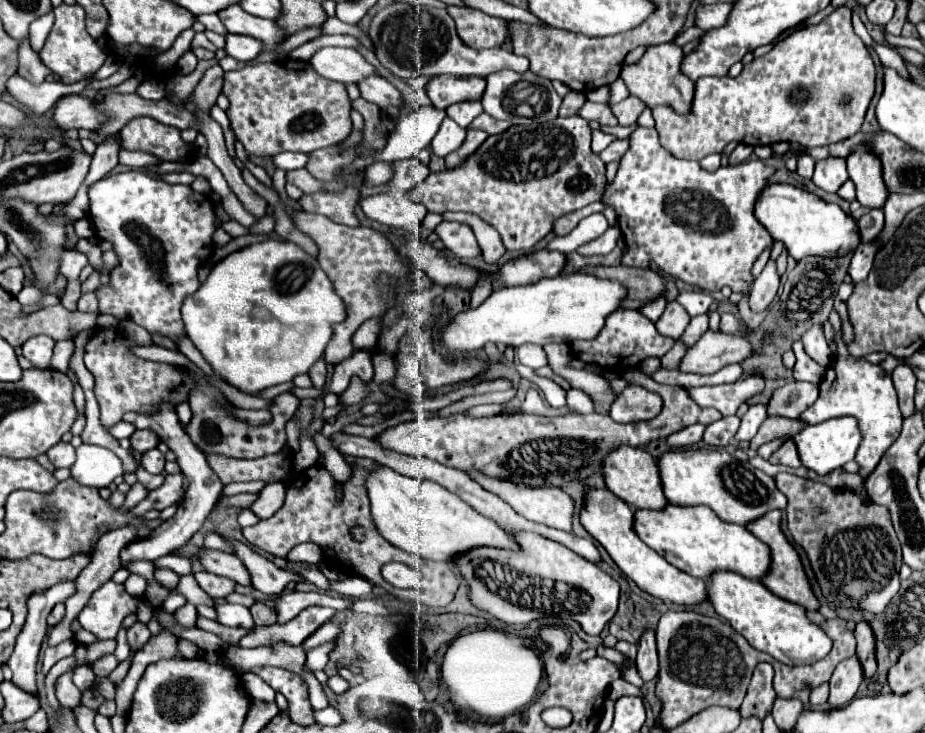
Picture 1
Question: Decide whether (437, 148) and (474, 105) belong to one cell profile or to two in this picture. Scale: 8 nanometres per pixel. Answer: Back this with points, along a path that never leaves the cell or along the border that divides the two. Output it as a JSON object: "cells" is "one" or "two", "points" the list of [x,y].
{"cells":"two","points":[[447,115],[450,118],[452,118],[452,120],[455,120],[458,126],[461,126],[462,128],[467,128]]}

